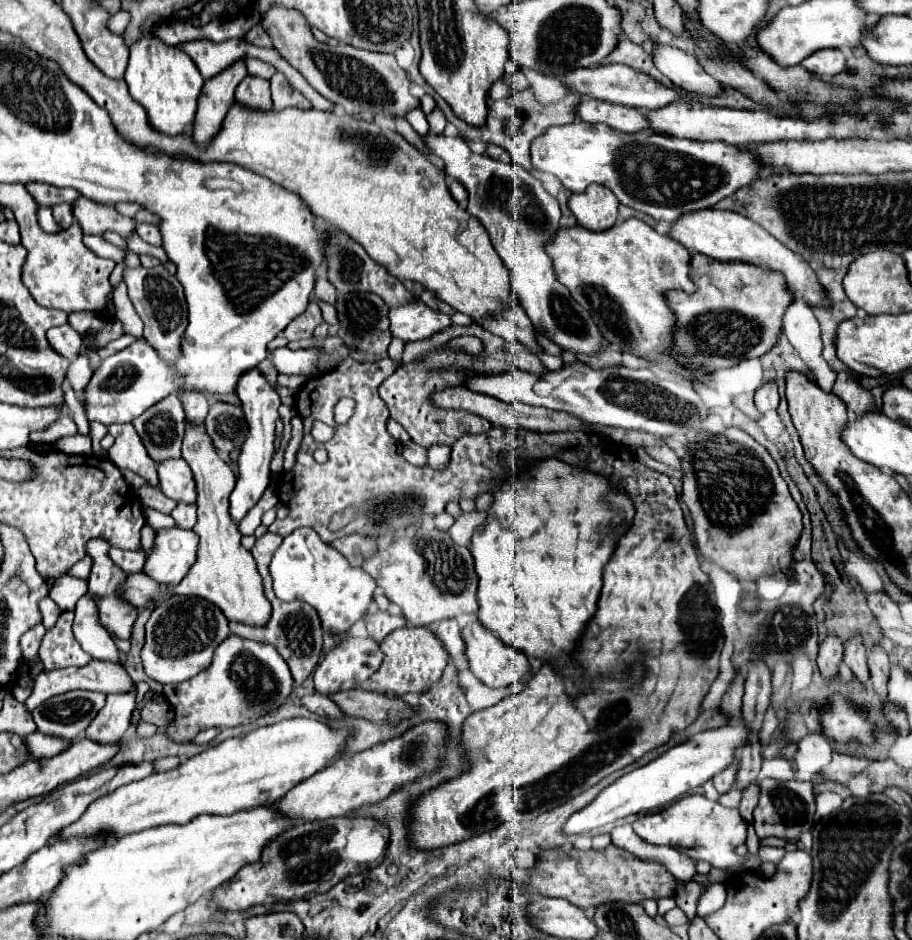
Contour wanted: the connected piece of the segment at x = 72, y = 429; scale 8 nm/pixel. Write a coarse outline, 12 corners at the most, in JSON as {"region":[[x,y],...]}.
{"region":[[65,413],[49,431],[33,433],[33,443],[55,443],[75,435],[77,425]]}

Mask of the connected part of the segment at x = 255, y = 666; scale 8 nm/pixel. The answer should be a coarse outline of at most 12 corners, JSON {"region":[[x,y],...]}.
{"region":[[229,635],[199,675],[165,685],[167,733],[235,727],[293,689],[271,643]]}

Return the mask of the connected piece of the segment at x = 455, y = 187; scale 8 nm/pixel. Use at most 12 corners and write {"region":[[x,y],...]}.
{"region":[[459,181],[449,185],[459,207],[467,207],[467,191]]}

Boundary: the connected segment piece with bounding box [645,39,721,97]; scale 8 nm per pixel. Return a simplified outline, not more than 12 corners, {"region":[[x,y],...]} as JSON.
{"region":[[655,39],[655,67],[675,87],[705,97],[721,85],[703,71],[695,55]]}

